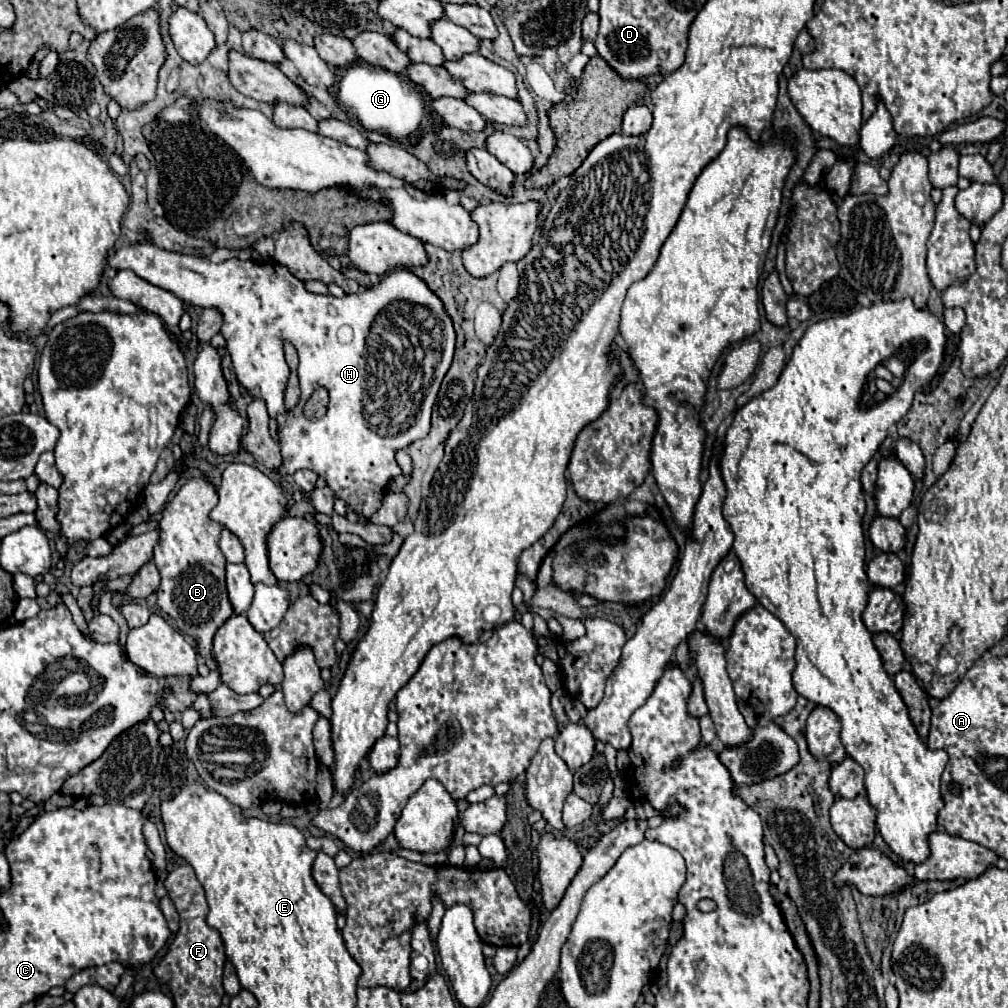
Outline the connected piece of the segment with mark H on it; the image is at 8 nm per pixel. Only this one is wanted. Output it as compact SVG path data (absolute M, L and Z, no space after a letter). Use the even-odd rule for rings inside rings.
M149 242L119 248L107 258L107 266L113 270L129 268L137 276L143 276L143 280L159 288L167 288L183 302L201 308L219 308L223 314L221 334L227 342L227 352L231 354L237 380L251 396L263 398L269 416L275 416L279 422L283 454L283 466L279 472L295 474L299 468L309 468L325 476L327 486L337 494L337 498L343 498L349 504L349 510L363 518L369 518L379 508L387 482L401 474L395 462L395 452L417 440L413 428L431 426L431 410L439 392L439 384L453 360L453 320L425 280L415 276L411 270L395 268L387 272L377 286L365 288L357 294L347 294L343 298L335 298L331 294L317 296L307 292L301 280L297 280L285 266L277 266L275 262L255 264L231 258L221 264L213 264L205 258L167 252ZM411 332L417 332L417 342L411 338ZM283 340L289 340L299 352L297 376L301 396L295 410L287 410L283 400L291 374L281 348ZM319 386L329 390L329 408L321 420L311 422L303 416L303 406Z

